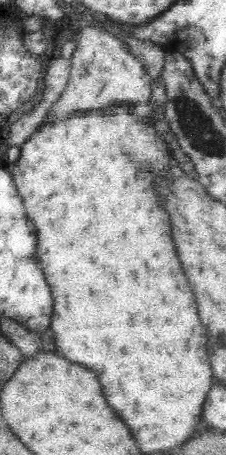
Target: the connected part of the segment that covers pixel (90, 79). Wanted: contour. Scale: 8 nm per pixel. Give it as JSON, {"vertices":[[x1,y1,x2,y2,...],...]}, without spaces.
{"vertices":[[88,27,77,31,76,44,78,47,74,51,74,57,70,59,71,72,67,86,46,110,35,131,44,131,46,127,50,129,56,123,64,123,88,111,113,111,118,107,128,107,132,110,136,105,149,105,154,100,152,98,153,77,144,69,144,64,138,61,121,41,101,29]]}

